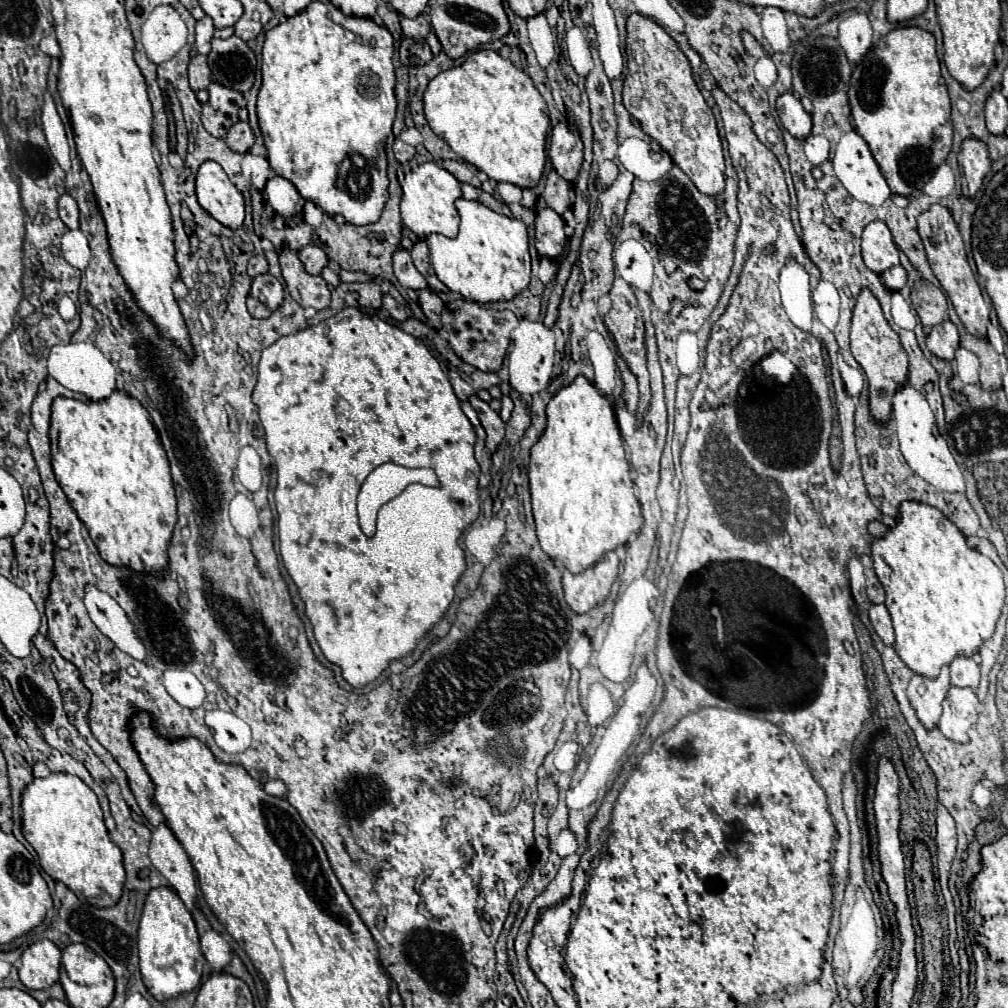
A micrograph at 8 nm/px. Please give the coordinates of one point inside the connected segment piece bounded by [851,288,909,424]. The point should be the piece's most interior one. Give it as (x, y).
(874, 345)

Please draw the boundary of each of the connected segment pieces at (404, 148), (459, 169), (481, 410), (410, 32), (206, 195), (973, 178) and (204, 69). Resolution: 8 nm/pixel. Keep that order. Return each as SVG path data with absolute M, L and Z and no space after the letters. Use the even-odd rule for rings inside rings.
M397 138L395 144L393 144L393 152L395 152L395 158L397 158L399 162L409 162L409 160L415 156L415 148L409 146L409 144L405 144L405 142L401 142L399 138Z
M445 160L445 162L443 162L443 168L449 170L459 182L469 182L469 184L471 184L471 180L473 180L473 176L475 176L475 174L467 168L467 164L457 162L457 160Z
M473 396L469 402L475 408L481 424L483 424L483 428L487 432L487 448L489 448L489 452L495 452L497 446L501 444L503 436L505 436L505 422L501 420L501 416L495 410L489 408L487 402L479 400L477 396Z
M421 14L417 18L401 18L401 28L403 28L403 34L407 38L413 38L413 40L425 40L427 34L431 32L431 22L429 22L429 16L427 14Z
M203 162L195 178L197 202L223 226L237 230L245 218L241 192L217 162Z
M965 140L957 160L961 170L961 196L973 200L983 186L983 178L991 170L987 148L979 140Z
M195 54L189 62L189 84L193 92L205 90L207 84L211 82L211 70L207 66L207 56Z

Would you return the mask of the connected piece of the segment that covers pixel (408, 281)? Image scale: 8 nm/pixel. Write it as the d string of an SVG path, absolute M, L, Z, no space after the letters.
M397 250L393 256L393 270L395 276L399 280L399 284L403 288L411 288L411 290L421 290L427 288L427 280L423 274L419 274L419 270L415 268L411 256L407 250Z

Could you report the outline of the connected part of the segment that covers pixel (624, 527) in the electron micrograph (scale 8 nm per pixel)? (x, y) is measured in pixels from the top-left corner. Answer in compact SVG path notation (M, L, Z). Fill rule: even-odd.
M583 376L561 388L547 406L547 430L531 448L529 486L539 544L557 568L565 568L573 574L585 572L595 562L599 562L605 552L627 544L635 534L639 534L643 526L641 504L635 498L637 490L633 492L629 460L621 442L611 402L601 396L597 388Z

